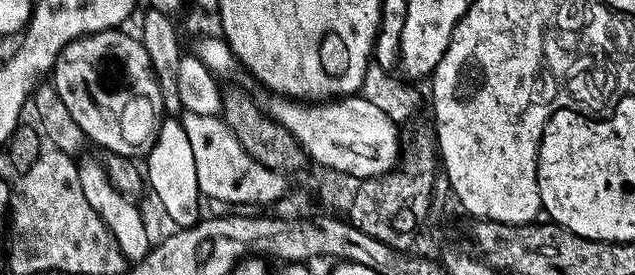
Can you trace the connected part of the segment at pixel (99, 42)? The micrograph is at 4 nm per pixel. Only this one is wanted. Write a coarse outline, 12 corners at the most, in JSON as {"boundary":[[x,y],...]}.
{"boundary":[[138,37],[72,40],[51,83],[90,143],[141,158],[165,113]]}

